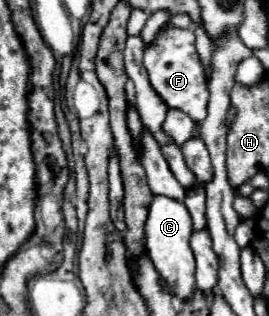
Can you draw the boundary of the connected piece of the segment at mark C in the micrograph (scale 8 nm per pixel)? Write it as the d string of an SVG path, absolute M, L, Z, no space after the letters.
M155 195L149 207L149 217L145 223L145 239L147 239L147 255L153 261L157 273L173 287L173 295L181 299L189 299L195 289L195 259L189 247L189 239L193 235L193 221L183 201Z

